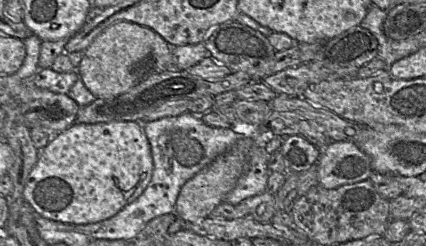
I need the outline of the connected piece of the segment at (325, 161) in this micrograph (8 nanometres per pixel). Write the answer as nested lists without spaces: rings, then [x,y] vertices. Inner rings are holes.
[[[331,141],[316,165],[319,185],[326,189],[363,182],[373,172],[370,158],[354,142]]]

